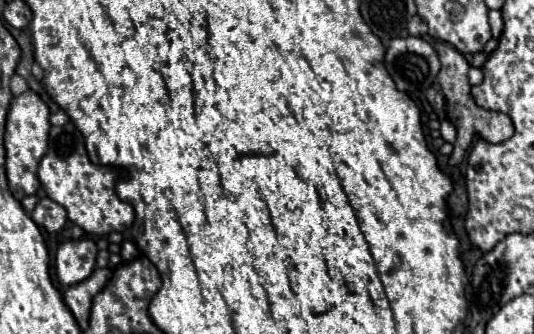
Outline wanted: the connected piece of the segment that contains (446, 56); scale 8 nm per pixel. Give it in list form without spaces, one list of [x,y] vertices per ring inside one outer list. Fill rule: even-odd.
[[[435,42],[435,52],[439,54],[439,60],[441,60],[441,70],[439,70],[439,78],[437,82],[441,84],[441,90],[445,94],[445,100],[447,100],[447,116],[449,116],[449,122],[455,126],[457,130],[457,140],[453,144],[453,154],[449,156],[449,164],[451,166],[459,166],[465,152],[469,150],[471,142],[473,142],[473,136],[481,136],[493,144],[497,142],[505,142],[507,138],[513,136],[513,124],[511,124],[511,118],[501,114],[501,112],[489,112],[489,110],[483,110],[479,108],[473,98],[471,98],[471,86],[469,86],[469,80],[467,80],[467,72],[469,72],[469,62],[465,60],[463,54],[459,54],[451,44],[447,42]]]

